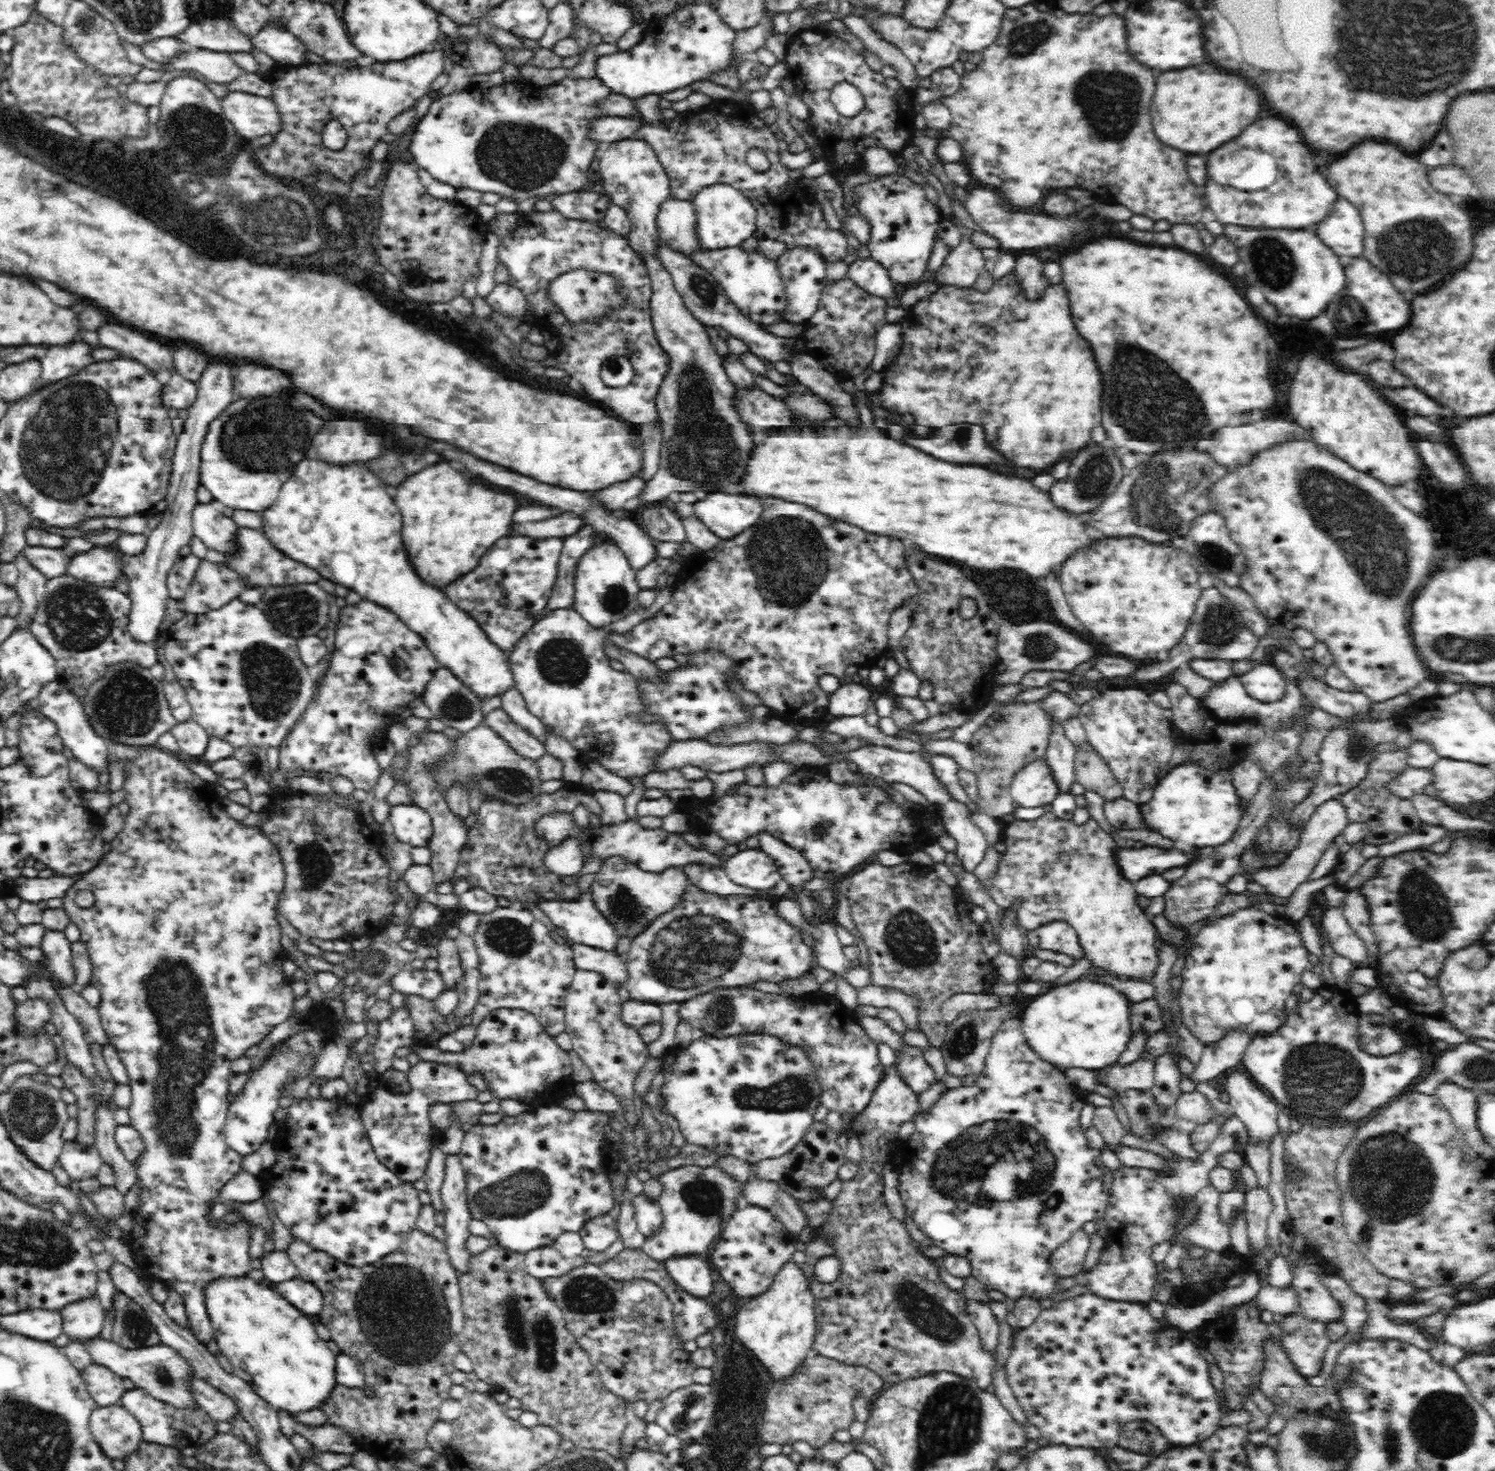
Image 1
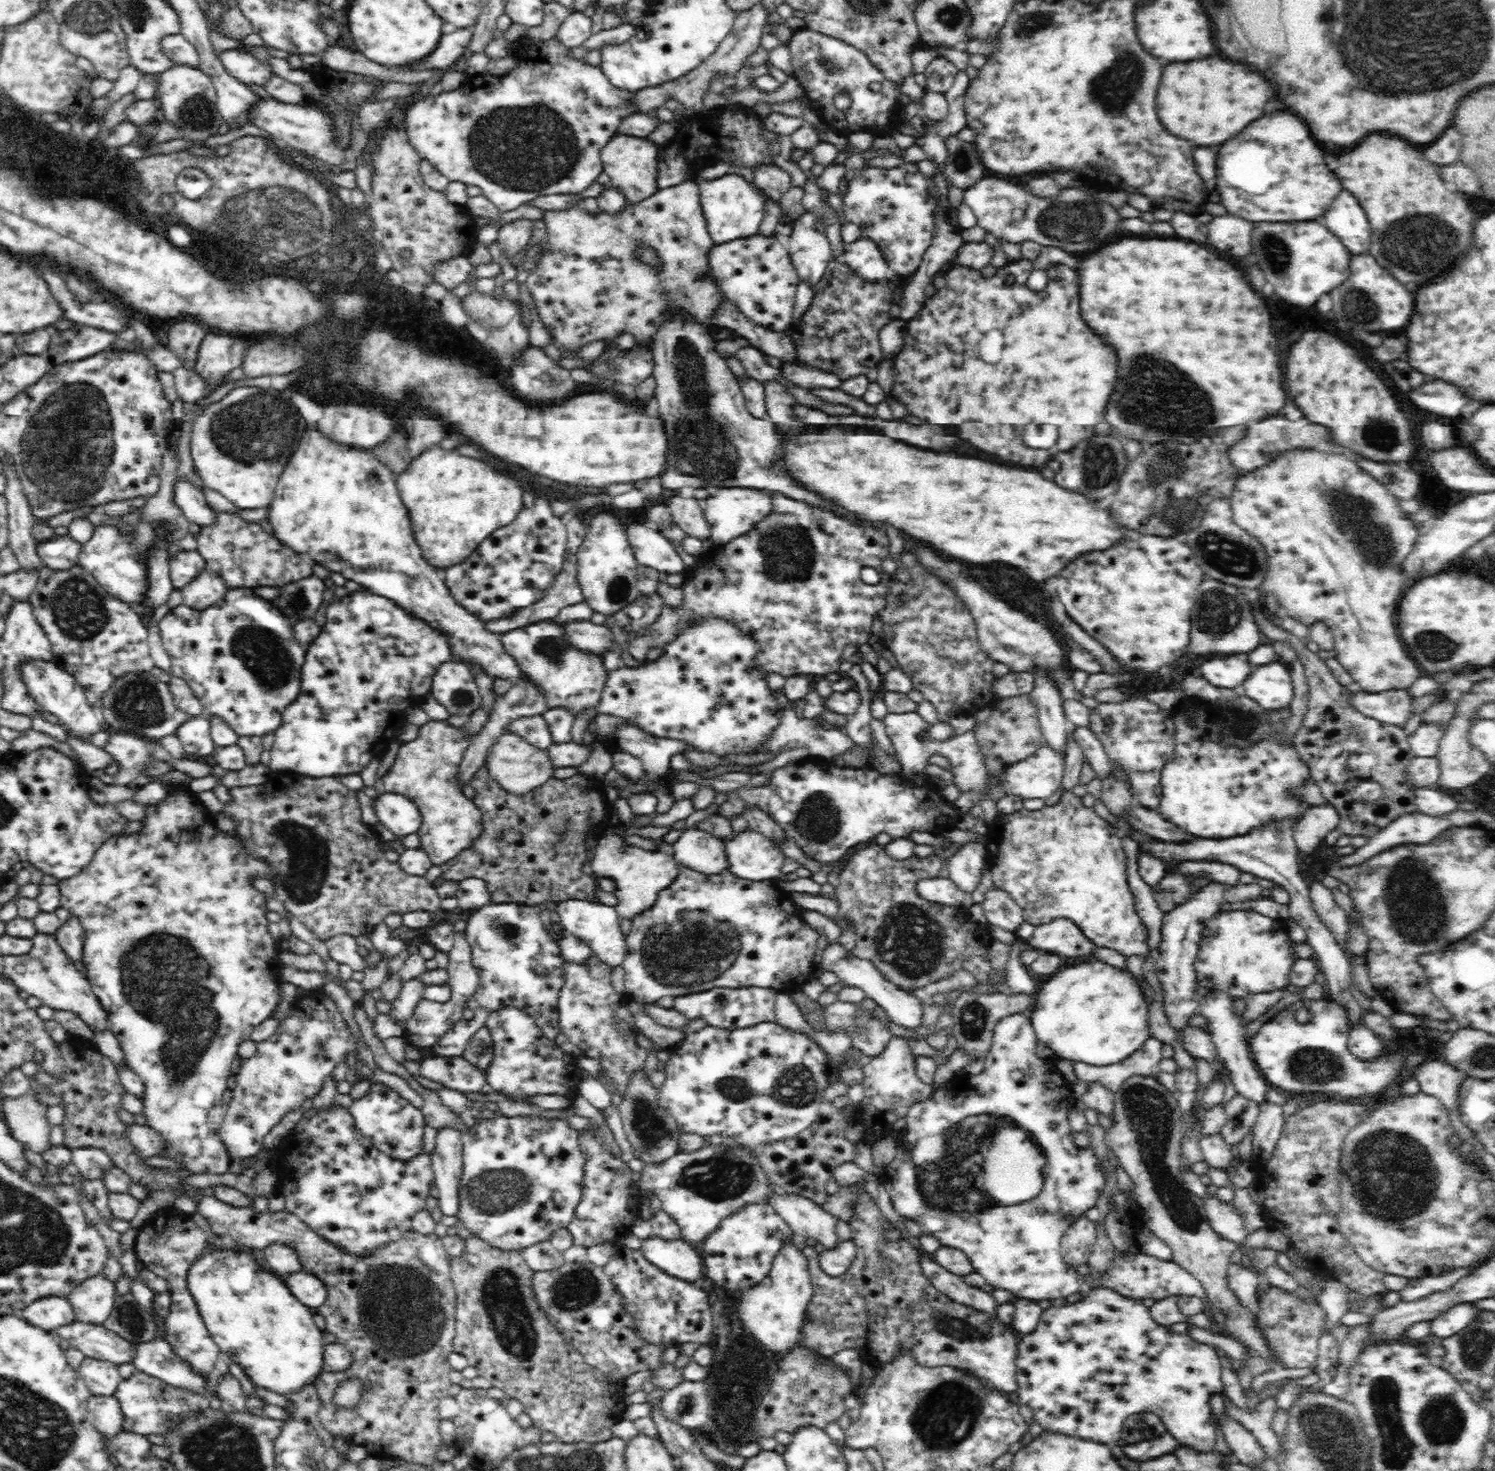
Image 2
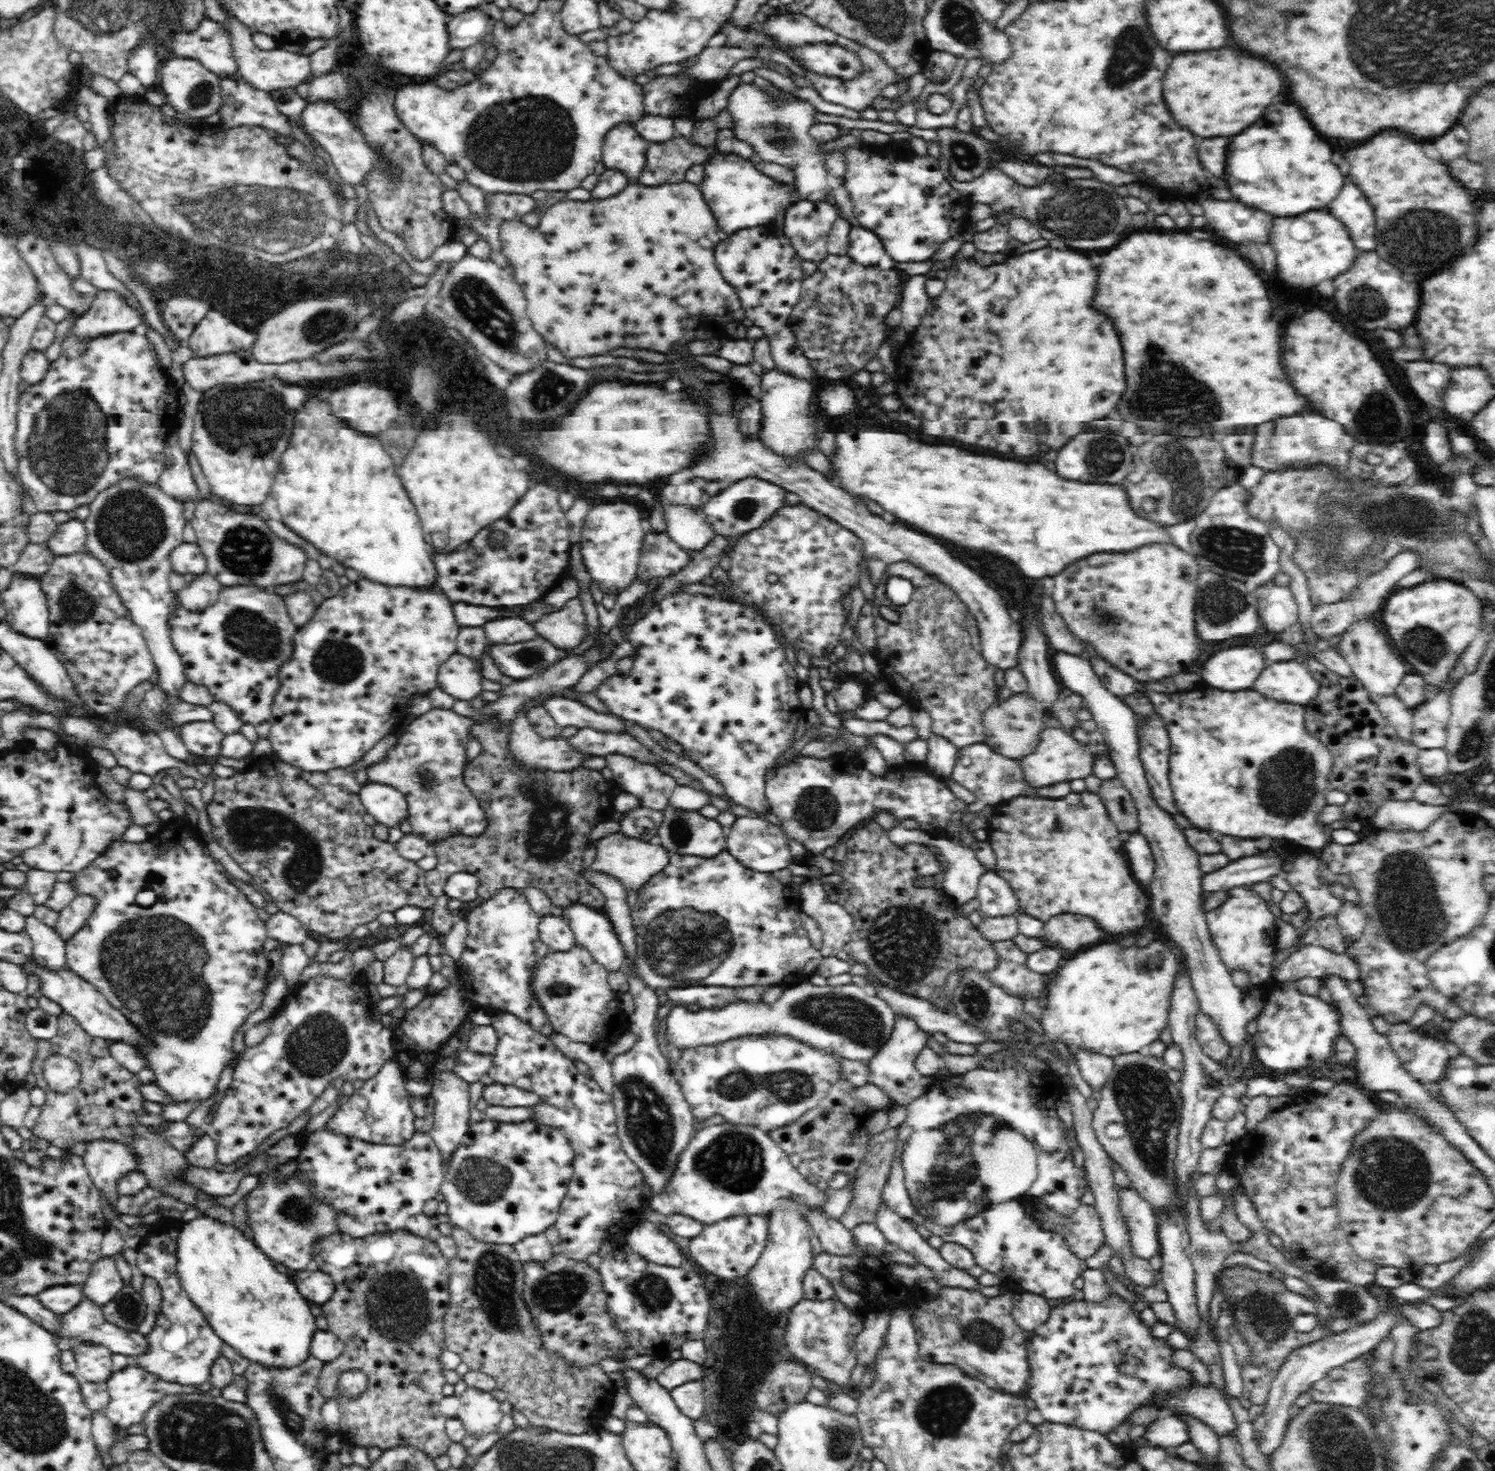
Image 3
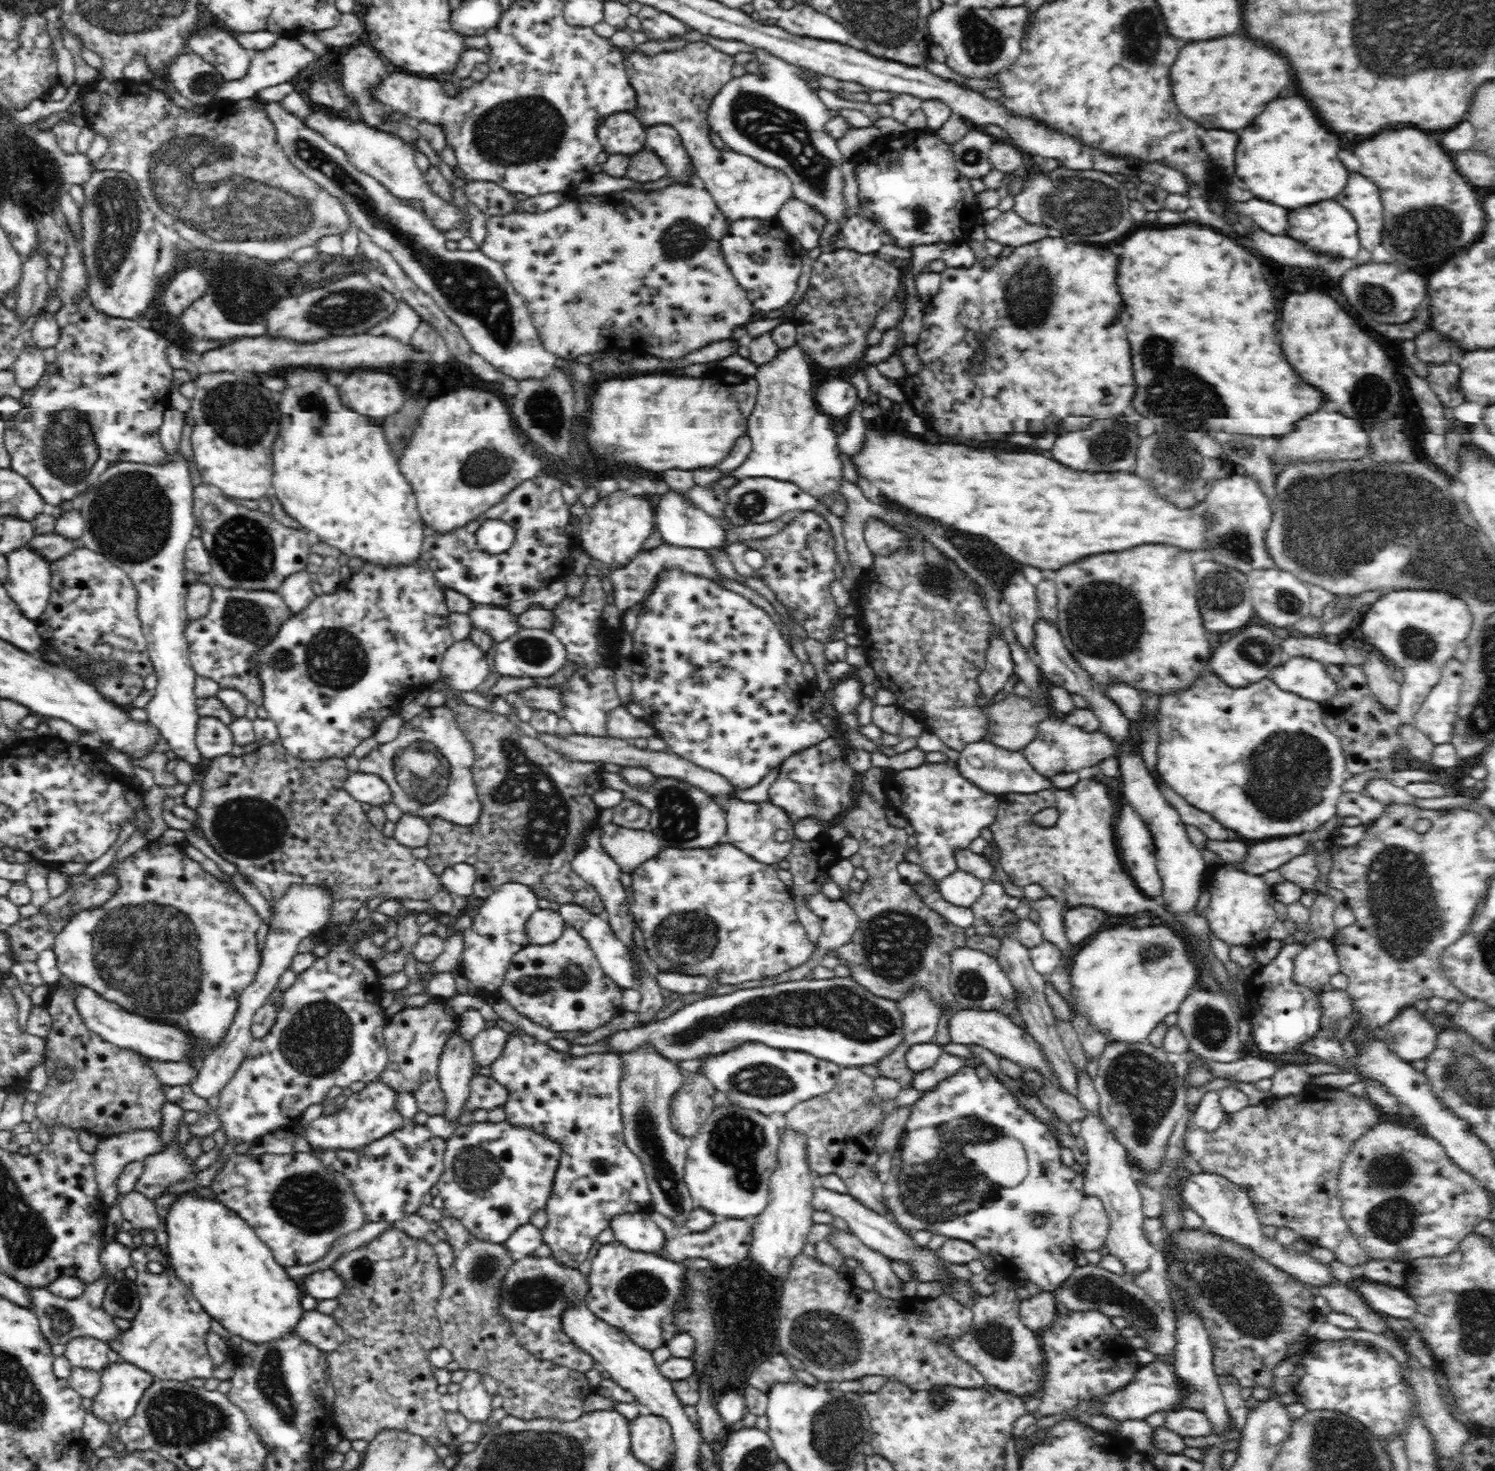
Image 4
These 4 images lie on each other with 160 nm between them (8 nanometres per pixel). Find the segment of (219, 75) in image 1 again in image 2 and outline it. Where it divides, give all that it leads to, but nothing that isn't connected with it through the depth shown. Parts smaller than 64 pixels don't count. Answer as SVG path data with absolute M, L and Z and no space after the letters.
M241 43L238 44L238 47L218 54L218 57L230 75L234 75L238 80L248 84L264 86L275 75L269 64L263 64Z

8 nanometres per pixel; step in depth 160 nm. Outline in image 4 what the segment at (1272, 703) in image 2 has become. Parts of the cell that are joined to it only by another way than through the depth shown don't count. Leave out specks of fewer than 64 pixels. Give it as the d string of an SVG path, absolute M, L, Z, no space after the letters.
M1290 656L1285 662L1286 664L1282 663L1280 666L1276 666L1276 670L1272 674L1272 679L1282 690L1292 691L1319 703L1332 700L1340 692L1340 684L1330 676L1326 663L1315 658L1306 658L1306 656Z

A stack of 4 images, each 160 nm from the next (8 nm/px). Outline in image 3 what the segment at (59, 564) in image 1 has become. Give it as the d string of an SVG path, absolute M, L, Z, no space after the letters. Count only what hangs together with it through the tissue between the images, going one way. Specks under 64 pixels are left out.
M71 519L57 526L56 532L46 540L46 545L57 556L76 554L76 551L86 551L87 530L80 519Z

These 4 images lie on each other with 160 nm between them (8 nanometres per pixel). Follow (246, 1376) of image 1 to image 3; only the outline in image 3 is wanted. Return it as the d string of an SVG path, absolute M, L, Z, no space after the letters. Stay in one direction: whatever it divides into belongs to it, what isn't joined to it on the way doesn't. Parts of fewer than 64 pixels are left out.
M193 1212L187 1217L183 1217L182 1230L178 1234L178 1245L174 1245L176 1263L175 1268L181 1282L182 1289L188 1294L191 1302L204 1313L205 1320L209 1322L209 1325L216 1331L216 1334L223 1340L228 1342L230 1346L234 1347L236 1351L240 1352L242 1356L248 1358L250 1362L262 1363L266 1367L292 1367L297 1363L301 1363L304 1358L308 1358L309 1354L309 1338L315 1331L315 1317L310 1311L309 1302L303 1298L303 1295L298 1291L294 1281L290 1279L288 1274L282 1274L276 1270L276 1266L272 1259L268 1259L268 1256L252 1242L249 1236L246 1236L242 1230L238 1230L232 1223L224 1222L220 1218L215 1218L214 1215L206 1213Z

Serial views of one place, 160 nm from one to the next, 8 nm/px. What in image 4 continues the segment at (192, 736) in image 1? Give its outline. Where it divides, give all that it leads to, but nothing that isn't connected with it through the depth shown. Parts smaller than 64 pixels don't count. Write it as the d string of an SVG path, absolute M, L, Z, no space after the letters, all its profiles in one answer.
M212 715L199 718L196 740L200 753L208 759L229 754L237 746L229 724Z

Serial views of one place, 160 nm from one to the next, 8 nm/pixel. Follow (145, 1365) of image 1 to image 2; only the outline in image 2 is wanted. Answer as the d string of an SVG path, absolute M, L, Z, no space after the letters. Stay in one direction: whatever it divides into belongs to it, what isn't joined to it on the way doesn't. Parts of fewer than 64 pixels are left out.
M74 1321L57 1326L52 1332L57 1338L68 1340L71 1346L88 1358L108 1360L117 1367L124 1363L132 1364L134 1343L128 1342L103 1324Z

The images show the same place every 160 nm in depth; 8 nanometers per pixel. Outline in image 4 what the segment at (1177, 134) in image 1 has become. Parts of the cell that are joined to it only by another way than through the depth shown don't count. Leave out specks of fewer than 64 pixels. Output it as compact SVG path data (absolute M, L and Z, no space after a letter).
M1240 34L1190 42L1172 66L1172 90L1180 110L1206 128L1236 130L1248 126L1290 82L1292 66L1288 58Z

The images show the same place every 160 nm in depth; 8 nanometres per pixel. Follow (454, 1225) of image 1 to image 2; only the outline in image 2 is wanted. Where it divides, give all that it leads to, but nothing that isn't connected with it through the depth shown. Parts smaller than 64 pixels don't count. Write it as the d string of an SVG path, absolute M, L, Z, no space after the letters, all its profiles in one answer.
M443 1126L437 1128L435 1145L431 1150L434 1184L438 1189L437 1205L444 1216L455 1216L458 1210L458 1183L463 1165L463 1128L459 1126Z

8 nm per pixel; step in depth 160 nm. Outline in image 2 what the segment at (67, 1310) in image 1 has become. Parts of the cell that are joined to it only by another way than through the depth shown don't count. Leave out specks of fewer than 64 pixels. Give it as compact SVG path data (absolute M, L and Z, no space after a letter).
M96 1274L82 1281L73 1293L68 1296L70 1303L74 1306L76 1320L94 1324L102 1324L113 1310L116 1303L116 1284L106 1274Z

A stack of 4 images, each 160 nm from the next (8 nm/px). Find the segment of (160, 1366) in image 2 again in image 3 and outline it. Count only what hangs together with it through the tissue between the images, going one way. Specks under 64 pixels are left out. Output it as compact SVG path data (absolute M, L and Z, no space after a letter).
M84 1296L80 1303L76 1304L72 1310L56 1314L59 1327L53 1332L53 1337L57 1340L70 1340L72 1343L94 1343L102 1345L116 1354L124 1354L126 1357L140 1354L145 1349L145 1337L135 1330L129 1331L106 1319L102 1306L95 1300Z

